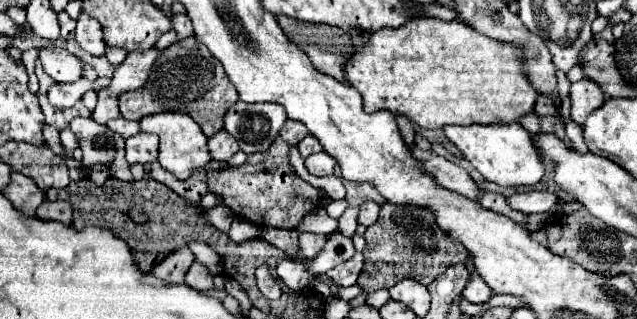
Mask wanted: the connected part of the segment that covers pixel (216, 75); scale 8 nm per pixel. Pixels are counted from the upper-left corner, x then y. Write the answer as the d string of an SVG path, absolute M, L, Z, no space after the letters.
M195 37L175 41L173 45L163 49L149 77L151 79L145 87L119 95L119 111L125 119L139 121L141 117L153 113L179 111L193 117L201 131L211 137L223 129L223 115L239 101L237 91L233 89L227 73L223 71L223 65Z

